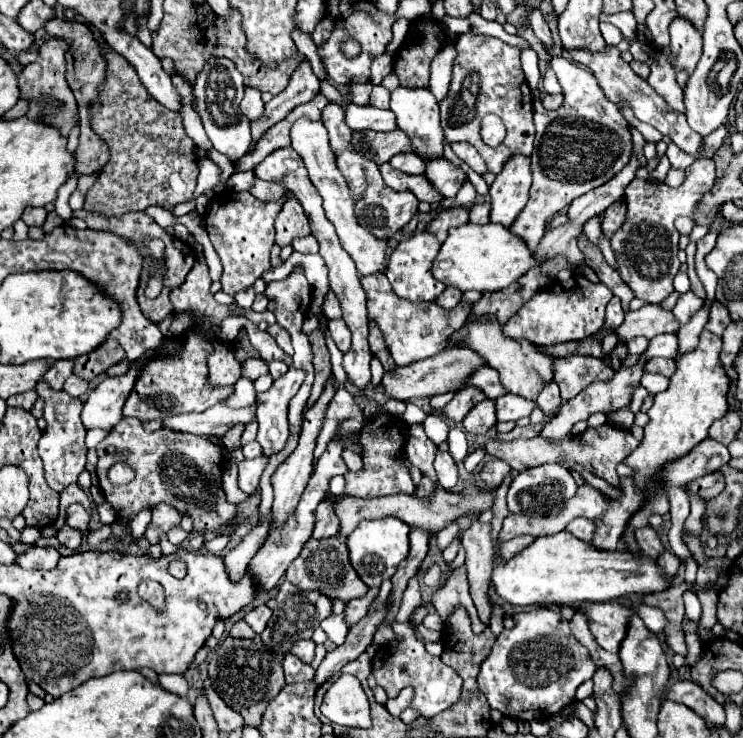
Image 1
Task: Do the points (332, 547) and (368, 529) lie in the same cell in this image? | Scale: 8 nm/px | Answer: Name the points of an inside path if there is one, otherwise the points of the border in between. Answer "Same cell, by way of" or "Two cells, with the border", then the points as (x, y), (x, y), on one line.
Two cells, with the border (345, 540), (351, 566), (353, 566), (359, 578), (368, 587)

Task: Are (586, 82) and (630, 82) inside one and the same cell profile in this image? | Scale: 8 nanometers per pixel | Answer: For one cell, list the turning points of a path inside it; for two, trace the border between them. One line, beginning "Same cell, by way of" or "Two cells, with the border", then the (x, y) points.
Two cells, with the border (572, 60), (578, 63), (578, 65), (586, 66), (586, 69), (589, 69), (597, 78), (601, 92), (604, 92), (605, 96), (614, 105), (620, 107)

